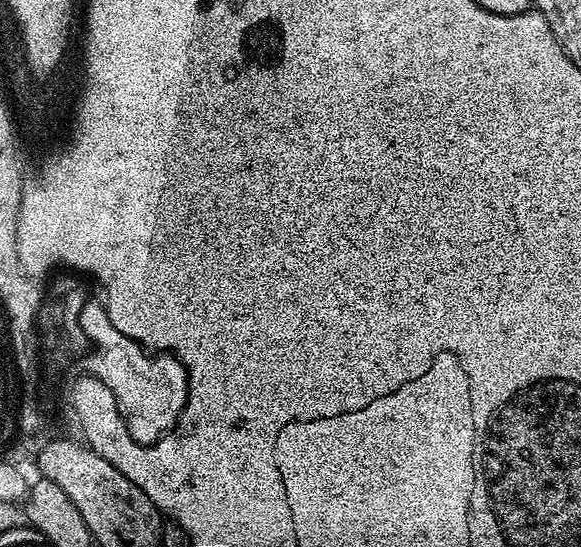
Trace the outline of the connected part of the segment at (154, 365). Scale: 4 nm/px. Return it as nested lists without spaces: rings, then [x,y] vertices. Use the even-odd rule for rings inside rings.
[[[89,297],[79,316],[82,330],[84,330],[89,343],[93,346],[92,355],[85,359],[85,371],[89,375],[95,375],[98,380],[104,382],[113,392],[121,416],[129,428],[129,433],[138,444],[155,444],[171,431],[177,423],[180,414],[187,402],[187,372],[181,362],[167,353],[151,354],[142,345],[121,334],[116,326],[113,326],[108,318],[105,301],[99,297]]]

